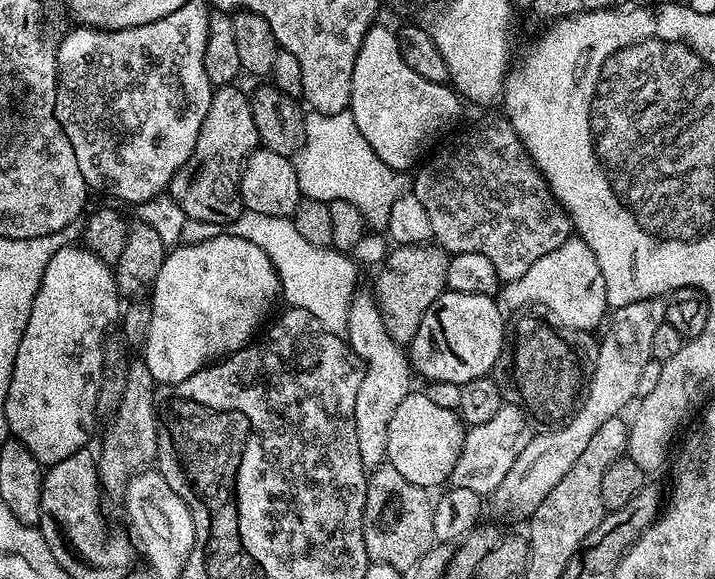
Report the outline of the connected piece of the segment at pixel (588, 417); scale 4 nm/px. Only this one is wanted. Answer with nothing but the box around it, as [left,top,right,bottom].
[490,298,664,522]

